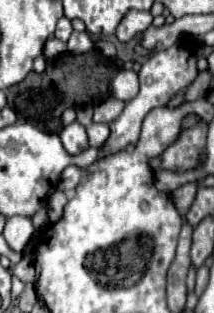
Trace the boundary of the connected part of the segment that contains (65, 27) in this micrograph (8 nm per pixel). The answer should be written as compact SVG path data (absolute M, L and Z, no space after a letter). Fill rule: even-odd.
M61 17L59 23L57 23L57 29L55 29L55 37L61 39L63 43L67 43L67 39L71 37L71 33L73 33L73 25L71 25L71 21L69 21L67 17Z

